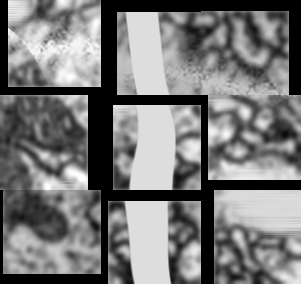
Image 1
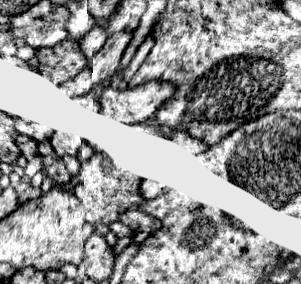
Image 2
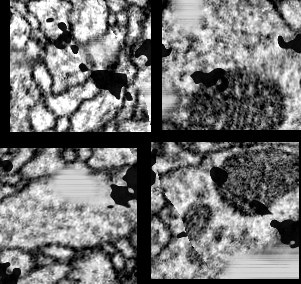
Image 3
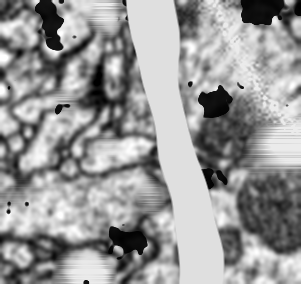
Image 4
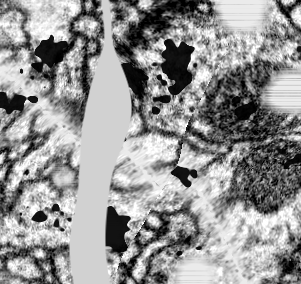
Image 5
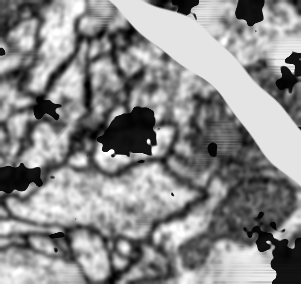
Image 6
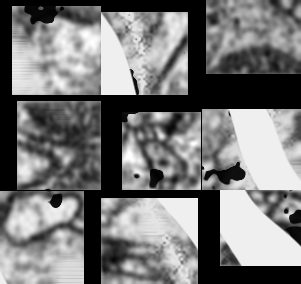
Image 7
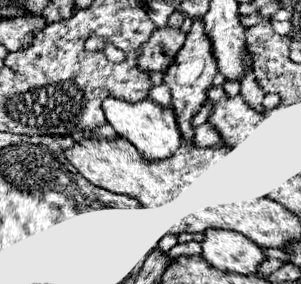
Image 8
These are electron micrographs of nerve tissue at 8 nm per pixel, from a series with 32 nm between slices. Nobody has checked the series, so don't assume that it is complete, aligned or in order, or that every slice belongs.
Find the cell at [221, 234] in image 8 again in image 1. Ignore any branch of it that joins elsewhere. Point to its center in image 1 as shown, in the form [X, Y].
[196, 259]

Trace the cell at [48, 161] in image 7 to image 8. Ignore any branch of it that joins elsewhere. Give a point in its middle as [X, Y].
[170, 189]

